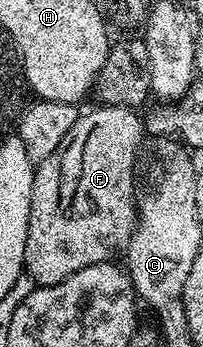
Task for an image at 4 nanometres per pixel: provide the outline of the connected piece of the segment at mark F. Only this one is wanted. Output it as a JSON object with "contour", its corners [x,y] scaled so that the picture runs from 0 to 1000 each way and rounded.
{"contour":[[[498,300],[493,314],[453,314],[438,326],[399,323],[379,334],[365,366],[325,378],[325,401],[246,447],[246,458],[192,467],[167,499],[158,559],[148,562],[148,643],[128,666],[128,723],[118,726],[118,787],[153,798],[182,824],[281,821],[320,810],[345,793],[404,781],[448,764],[478,764],[507,752],[552,752],[567,729],[606,732],[631,706],[650,697],[650,674],[670,666],[680,634],[680,510],[670,522],[670,450],[690,441],[690,415],[709,406],[709,360],[665,311],[626,303],[517,303]]]}

